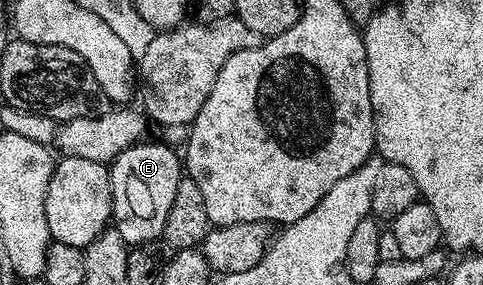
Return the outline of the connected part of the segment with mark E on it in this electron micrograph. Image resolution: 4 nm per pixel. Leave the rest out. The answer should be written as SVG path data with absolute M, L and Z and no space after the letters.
M148 142L122 149L108 172L112 186L112 223L130 245L155 243L163 236L166 217L170 217L170 205L174 205L174 193L178 193L178 181L182 178L178 151L164 143Z

